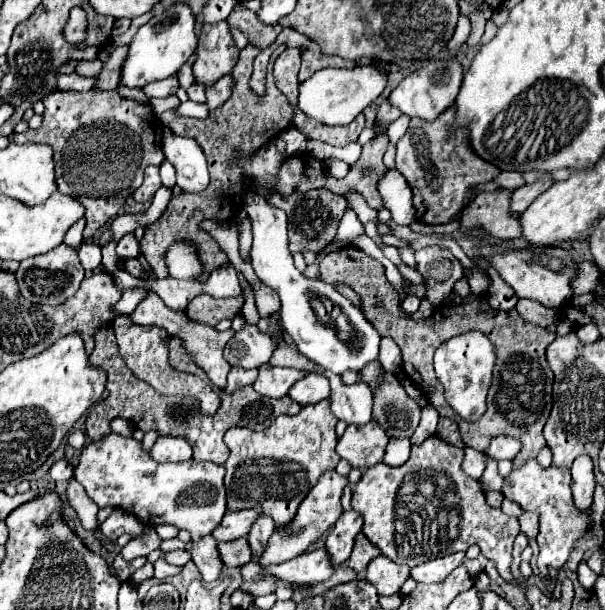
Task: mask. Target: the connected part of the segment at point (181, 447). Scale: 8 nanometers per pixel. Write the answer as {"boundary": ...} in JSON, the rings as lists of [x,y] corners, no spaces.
{"boundary":[[[162,435],[154,443],[150,455],[160,463],[162,461],[174,461],[176,463],[176,461],[192,459],[192,447],[184,439],[176,439],[174,435]]]}

